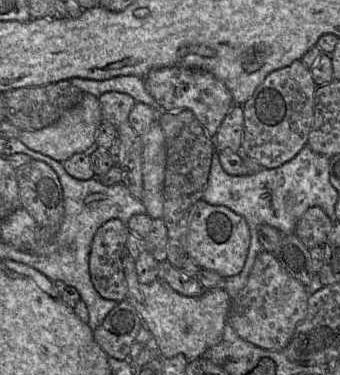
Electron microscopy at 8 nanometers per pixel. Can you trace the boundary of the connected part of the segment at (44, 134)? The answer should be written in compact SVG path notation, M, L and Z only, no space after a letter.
M84 93L82 101L65 111L55 123L40 130L21 130L18 140L33 151L47 155L56 161L64 162L77 153L89 154L95 146L96 131L102 122L98 98L90 93Z

